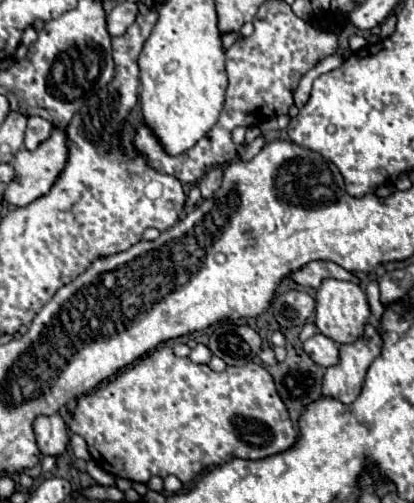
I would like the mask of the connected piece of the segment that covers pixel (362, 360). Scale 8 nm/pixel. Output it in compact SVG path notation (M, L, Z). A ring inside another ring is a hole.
M365 323L363 335L359 339L339 345L339 363L327 367L323 375L323 395L335 397L343 403L355 401L361 391L365 373L379 351L381 337L377 325Z

